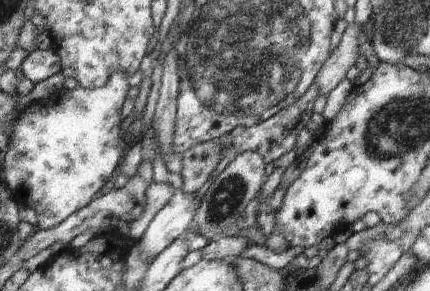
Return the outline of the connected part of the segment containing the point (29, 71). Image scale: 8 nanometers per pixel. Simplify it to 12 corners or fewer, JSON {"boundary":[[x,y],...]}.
{"boundary":[[54,49],[33,50],[20,69],[37,84],[61,72]]}

